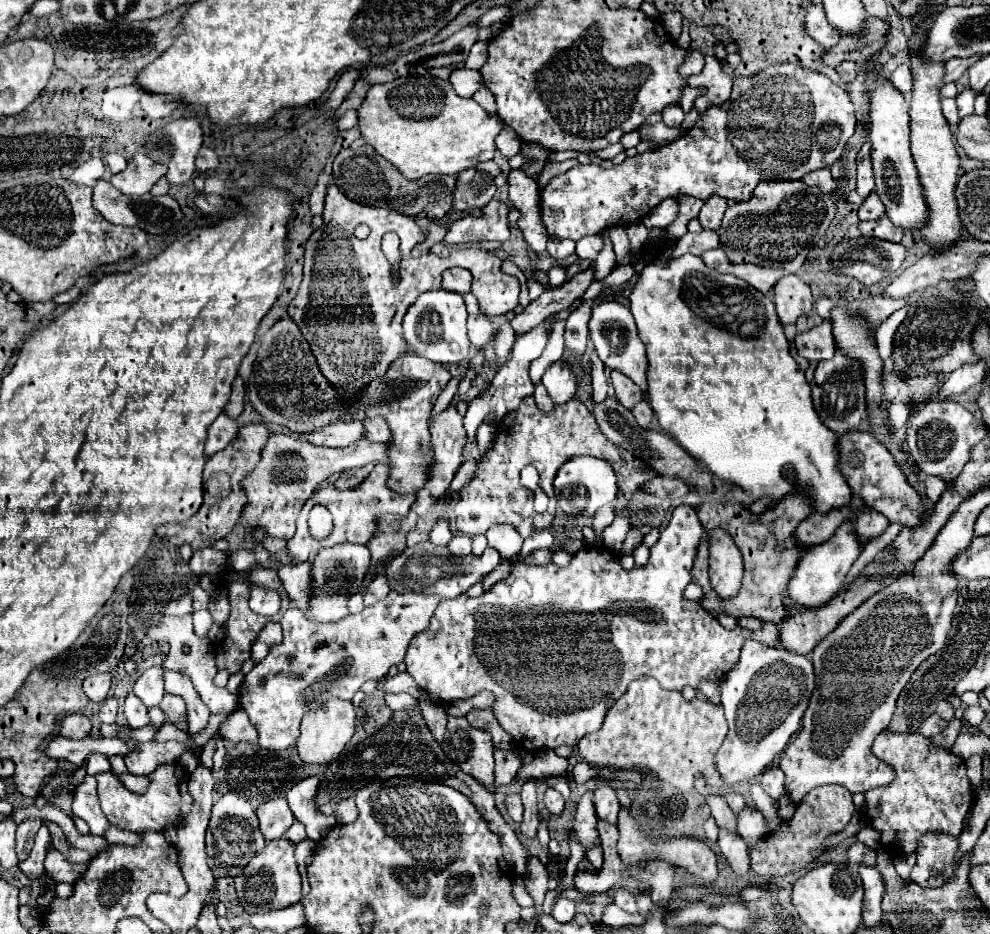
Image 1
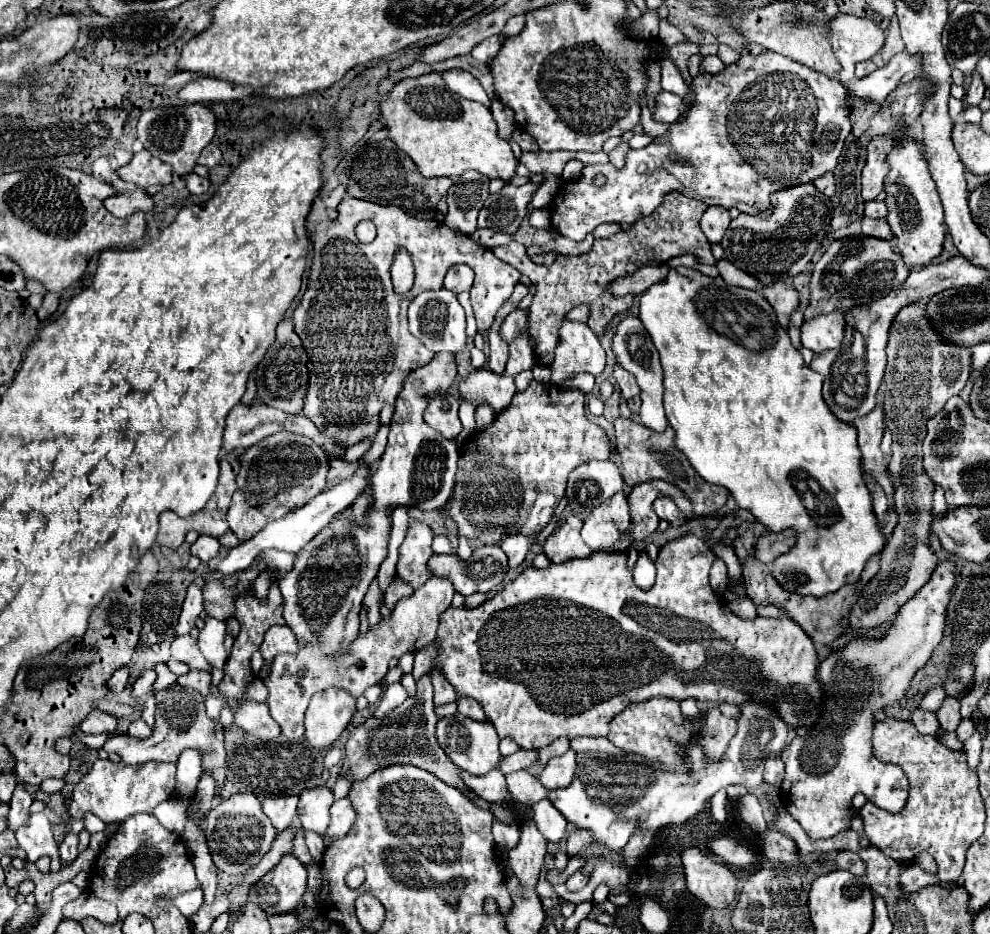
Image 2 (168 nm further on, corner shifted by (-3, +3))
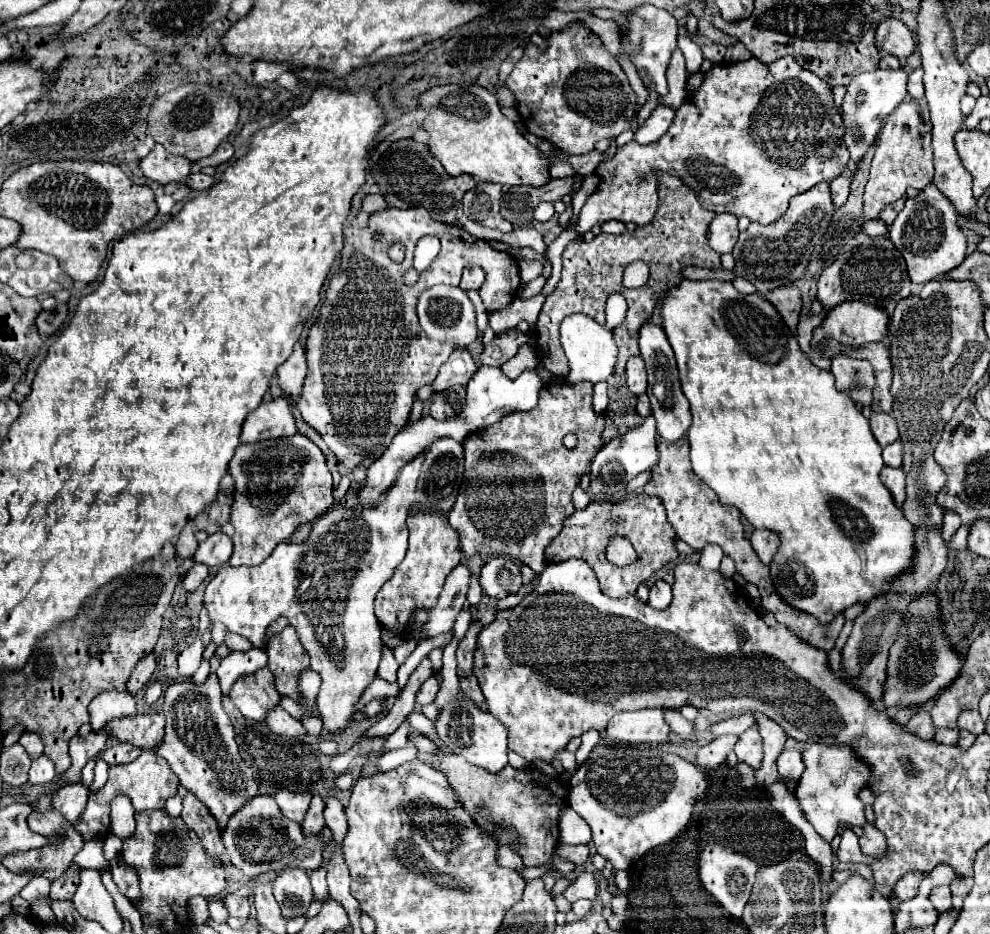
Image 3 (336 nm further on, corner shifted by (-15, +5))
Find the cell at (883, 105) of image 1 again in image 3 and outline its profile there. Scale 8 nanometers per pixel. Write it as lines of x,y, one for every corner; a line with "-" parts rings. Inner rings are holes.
929,183
919,193
919,197
907,199
905,209
889,227
889,239
903,253
907,273
913,283
927,283
939,279
957,265
961,265
967,257
967,241
957,225
957,211
933,183

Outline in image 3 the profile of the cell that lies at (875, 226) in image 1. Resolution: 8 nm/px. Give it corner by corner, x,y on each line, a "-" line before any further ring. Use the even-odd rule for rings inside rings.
877,219
877,221
865,221
861,231
865,235
869,235
869,237
879,237
879,235
887,235
887,225
881,219

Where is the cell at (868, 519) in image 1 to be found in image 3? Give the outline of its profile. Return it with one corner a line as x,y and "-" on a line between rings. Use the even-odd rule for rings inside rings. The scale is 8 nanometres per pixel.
885,467
885,469
881,471
881,481
883,481
885,487
893,493
895,505
901,507
903,501
905,501
905,473
903,473
903,469

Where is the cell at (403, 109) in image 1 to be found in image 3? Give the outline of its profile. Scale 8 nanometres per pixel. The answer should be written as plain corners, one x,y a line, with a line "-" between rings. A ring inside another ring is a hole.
441,85
429,89
419,97
419,107
423,107
429,115
423,121
425,131
431,135
429,149
443,163
449,175
469,173
477,177
477,181
499,183
499,185
547,185
551,179
549,163
537,145
529,143
525,135
519,131
515,121
509,121
497,103
497,97
479,85
-
433,109
441,109
447,113
449,121
435,123
431,119

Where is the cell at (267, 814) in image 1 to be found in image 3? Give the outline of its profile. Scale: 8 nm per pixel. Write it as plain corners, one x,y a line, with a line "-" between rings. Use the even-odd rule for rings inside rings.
281,789
275,793
275,801
281,809
281,813
285,817
289,817
291,821
297,821
301,823
307,809
309,809
309,801
311,801
311,795
309,793
293,793
293,791
287,791
287,789

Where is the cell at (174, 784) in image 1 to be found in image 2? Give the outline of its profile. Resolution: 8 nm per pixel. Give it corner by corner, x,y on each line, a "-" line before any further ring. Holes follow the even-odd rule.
97,759
91,767
91,771
87,775
81,777
81,781
77,783
77,787
73,789
73,801
69,807
69,815
73,819
83,819
85,813
93,813
99,819
103,819
105,823
123,823
123,819
135,815
135,813
153,813
153,809
163,803
169,801
173,797
173,789
175,787
175,763
159,763
159,761
149,761
149,763
141,763
141,765
125,765
121,763
111,763
109,759

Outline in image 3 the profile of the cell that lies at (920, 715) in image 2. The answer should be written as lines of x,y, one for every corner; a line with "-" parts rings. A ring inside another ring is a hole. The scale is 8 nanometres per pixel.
919,711
915,713
909,723
905,725
905,733
913,733
921,739
933,739
935,735
935,729
933,729
933,723
931,723
931,715
927,711

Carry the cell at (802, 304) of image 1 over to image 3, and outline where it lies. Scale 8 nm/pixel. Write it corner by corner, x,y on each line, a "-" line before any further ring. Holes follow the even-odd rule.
779,287
773,289
771,293
765,295
767,301
771,301
771,305
775,305
777,313
783,317
785,325
791,329
791,333
795,333
799,315
801,315
801,293
797,287

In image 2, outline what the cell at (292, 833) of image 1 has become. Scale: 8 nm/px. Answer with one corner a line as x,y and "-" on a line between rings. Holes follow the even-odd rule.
297,829
295,831
295,839
293,839
293,855
303,863
311,863
311,855
307,851
307,845
305,845
305,829

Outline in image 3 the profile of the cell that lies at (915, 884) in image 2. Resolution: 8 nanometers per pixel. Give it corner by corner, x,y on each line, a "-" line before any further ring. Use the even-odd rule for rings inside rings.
911,871
911,873
903,875
893,887
893,897
897,897
899,901
913,899
917,895
921,879
923,879
923,873
919,873
919,871

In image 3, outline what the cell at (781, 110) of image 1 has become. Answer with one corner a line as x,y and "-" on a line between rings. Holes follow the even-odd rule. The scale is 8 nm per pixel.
781,57
769,65
757,61
757,59
747,59
747,61
737,61
737,63
723,63
723,65
713,65
707,73
705,73
705,79
703,83
699,85
699,89
695,93
689,95
689,99
675,111
675,121
673,125
669,127
669,131
655,143
649,143
649,145
637,145
635,141
623,145
617,149
615,157
601,163
597,167
597,175
601,177
601,185
597,187
597,191
587,199
587,205
579,211
577,215
577,223
575,223
575,229
579,235
583,235
585,231
591,231
597,225
605,223
605,221
611,221
611,219
617,219
617,221
623,221
623,223
629,223
633,221
635,225
647,225
653,215
655,215
655,197
657,197
657,181
655,181
655,173
657,171
663,171
663,173
671,173
675,177
679,177
683,183
687,183
689,187
693,187
695,195
699,197
699,203
709,209
709,211
715,211
715,213
731,213
731,215
737,215
737,217
749,217
749,221
757,221
761,225
767,225
767,223
773,223
775,219
779,219
787,207
789,207
789,201
799,195
799,193
805,193
807,189
811,189
813,185
821,183
821,181
833,181
835,177
839,177
849,161
849,153
847,153
847,147
843,145
843,133
845,133
845,127
841,123
841,111
835,109
833,105
833,93
829,89
829,85
825,81
821,81
817,75
813,75
811,71
803,69
793,57

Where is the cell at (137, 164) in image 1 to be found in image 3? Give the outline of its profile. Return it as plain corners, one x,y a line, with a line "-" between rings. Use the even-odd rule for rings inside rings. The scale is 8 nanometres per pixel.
155,145
155,149
141,159
141,171
145,177
165,185
171,181
185,181
191,173
191,163
185,157
171,155
163,145

